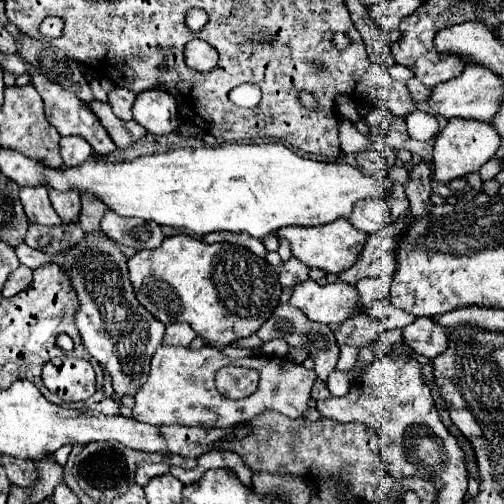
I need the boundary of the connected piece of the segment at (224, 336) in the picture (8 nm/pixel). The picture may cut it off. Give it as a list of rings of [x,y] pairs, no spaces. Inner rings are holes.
[[[188,234],[168,236],[154,250],[138,250],[128,258],[130,280],[140,304],[164,324],[168,322],[188,322],[194,332],[208,340],[210,346],[224,348],[238,338],[246,338],[260,328],[264,320],[278,306],[278,298],[282,294],[278,274],[268,270],[268,262],[246,248],[234,244],[204,244]]]

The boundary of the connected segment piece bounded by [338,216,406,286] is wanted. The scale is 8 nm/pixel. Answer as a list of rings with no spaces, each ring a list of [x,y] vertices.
[[[400,216],[394,224],[374,232],[368,238],[364,252],[354,262],[354,266],[338,274],[338,282],[356,286],[356,282],[362,278],[392,276],[392,268],[396,266],[394,256],[392,256],[392,244],[396,244],[396,232],[400,232],[400,228],[404,228],[404,220],[406,220],[406,216]]]

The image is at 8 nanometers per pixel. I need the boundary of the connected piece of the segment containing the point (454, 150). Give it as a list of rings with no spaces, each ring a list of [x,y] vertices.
[[[448,120],[446,128],[436,136],[434,144],[434,168],[444,166],[482,166],[498,150],[500,136],[494,132],[492,124],[478,120]]]

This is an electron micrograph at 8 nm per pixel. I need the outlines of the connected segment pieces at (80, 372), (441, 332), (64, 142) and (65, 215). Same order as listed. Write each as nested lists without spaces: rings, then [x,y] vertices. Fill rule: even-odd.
[[[74,356],[55,357],[46,362],[42,368],[42,382],[64,402],[84,402],[96,392],[90,362]]]
[[[422,316],[402,330],[402,338],[410,348],[414,348],[414,352],[426,358],[436,358],[446,352],[450,344],[450,330],[436,324],[432,318]]]
[[[68,136],[60,140],[60,154],[66,166],[78,166],[86,162],[94,152],[86,140],[80,140],[78,136]]]
[[[46,186],[48,194],[50,194],[50,202],[56,210],[56,214],[62,218],[64,224],[70,224],[70,222],[76,222],[78,218],[78,212],[80,212],[80,196],[76,190],[68,190],[68,192],[60,192],[60,190],[54,190],[50,186]]]

